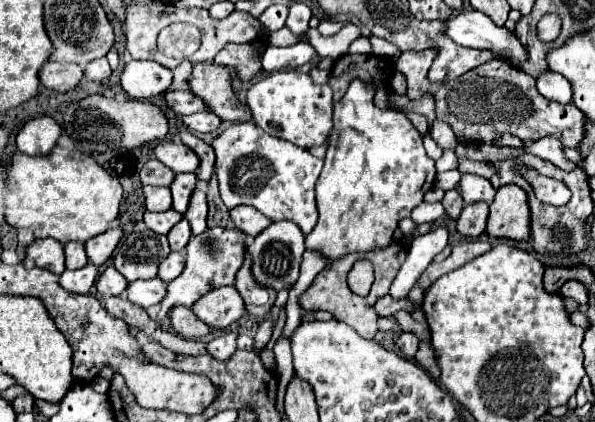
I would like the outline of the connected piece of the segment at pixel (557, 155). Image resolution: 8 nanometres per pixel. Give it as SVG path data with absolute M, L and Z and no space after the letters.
M545 136L545 138L537 140L537 142L533 142L527 150L531 150L531 152L533 152L535 156L539 156L539 158L549 160L551 164L555 164L557 168L561 168L561 170L565 170L565 172L575 170L575 162L571 162L571 160L563 154L563 144L561 144L557 138L553 138L553 136Z

